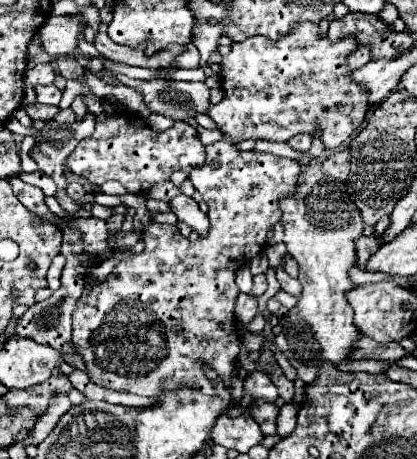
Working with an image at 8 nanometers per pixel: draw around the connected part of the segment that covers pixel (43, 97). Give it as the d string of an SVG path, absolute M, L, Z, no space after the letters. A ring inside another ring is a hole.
M38 85L38 87L34 87L34 91L38 97L38 103L44 103L44 105L58 105L60 103L62 91L56 85Z

